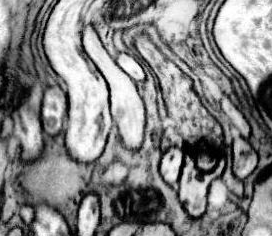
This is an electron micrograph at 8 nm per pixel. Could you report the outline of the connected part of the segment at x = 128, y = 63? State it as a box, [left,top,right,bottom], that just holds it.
[115,53,145,81]

